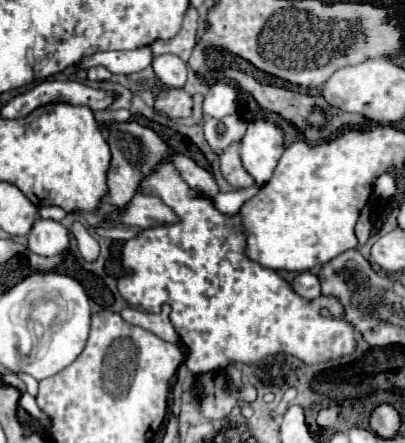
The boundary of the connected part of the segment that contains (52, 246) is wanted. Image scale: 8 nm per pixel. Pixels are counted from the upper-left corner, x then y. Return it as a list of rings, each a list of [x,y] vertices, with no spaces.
[[[39,218],[31,232],[29,232],[29,246],[31,252],[39,256],[53,256],[69,248],[69,236],[67,228],[61,222],[55,220],[43,220]]]

